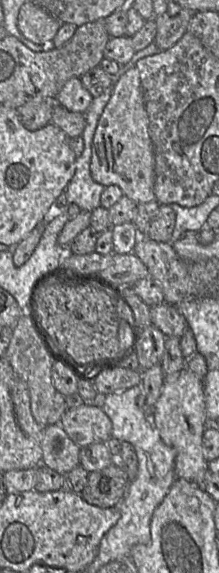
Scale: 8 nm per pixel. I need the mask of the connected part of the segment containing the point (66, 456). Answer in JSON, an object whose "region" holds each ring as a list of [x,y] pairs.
{"region":[[[60,424],[44,427],[41,465],[65,475],[80,465],[80,449]]]}

